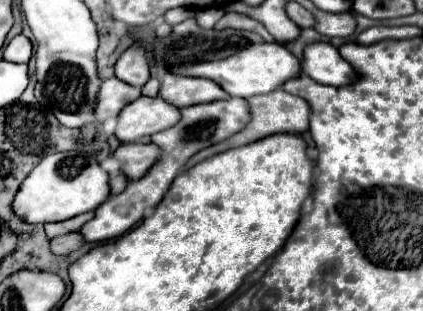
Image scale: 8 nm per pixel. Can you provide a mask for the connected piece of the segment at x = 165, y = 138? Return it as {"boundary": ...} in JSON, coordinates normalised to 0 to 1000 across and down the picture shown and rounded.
{"boundary":[[[570,315],[508,322],[508,328],[489,328],[489,334],[442,341],[442,347],[428,354],[428,367],[433,367],[433,379],[414,405],[357,437],[357,450],[385,482],[385,495],[381,495],[376,521],[366,527],[366,540],[357,553],[348,553],[333,579],[305,585],[305,598],[286,624],[258,630],[258,643],[248,643],[225,675],[225,695],[191,733],[191,752],[196,752],[201,778],[243,778],[243,772],[291,759],[310,727],[319,727],[329,707],[338,707],[348,662],[362,669],[381,650],[385,624],[395,617],[409,572],[418,566],[418,547],[456,495],[466,495],[470,482],[489,476],[489,469],[527,457],[532,444],[560,431],[570,412],[579,412],[593,392],[589,334],[584,334],[584,322],[570,322]]]}

